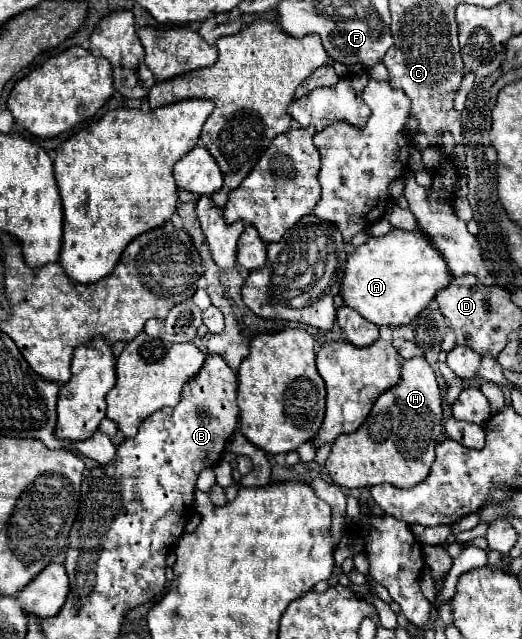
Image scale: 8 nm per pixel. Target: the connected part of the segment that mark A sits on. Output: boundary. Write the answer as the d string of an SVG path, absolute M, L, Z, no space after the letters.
M391 229L387 235L371 237L365 245L349 253L341 295L345 299L345 305L357 309L367 321L375 325L407 325L417 313L421 313L429 305L429 301L437 295L437 291L445 287L451 279L453 275L449 273L447 261L443 259L439 249L431 243L431 239L421 233L421 229L413 231Z

